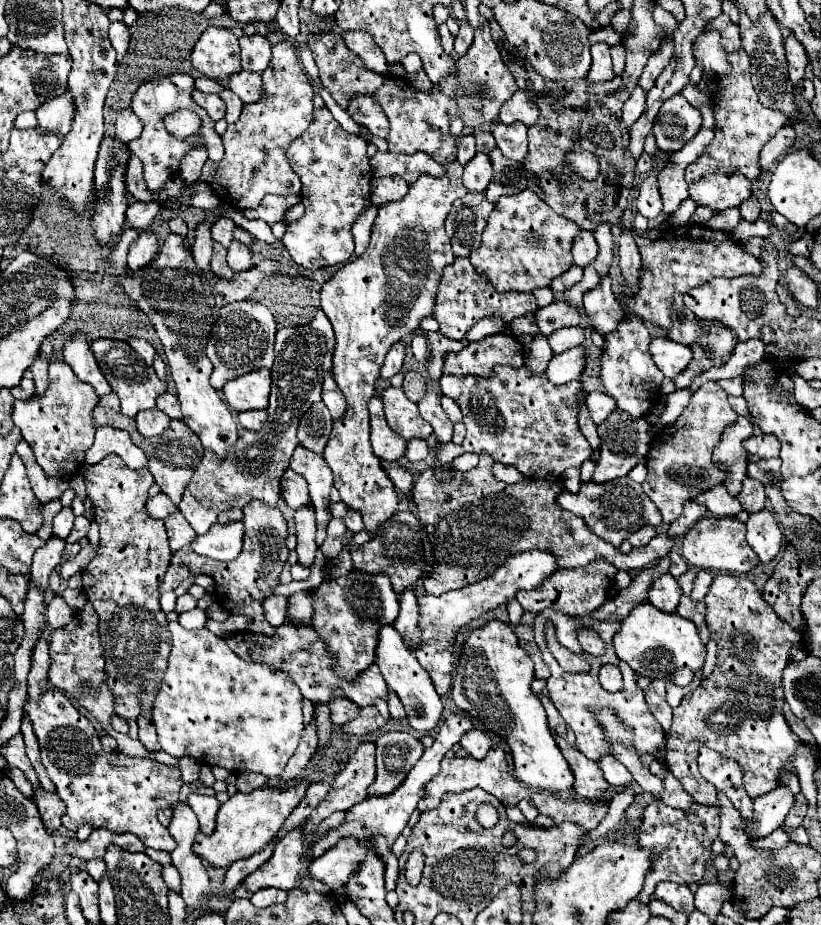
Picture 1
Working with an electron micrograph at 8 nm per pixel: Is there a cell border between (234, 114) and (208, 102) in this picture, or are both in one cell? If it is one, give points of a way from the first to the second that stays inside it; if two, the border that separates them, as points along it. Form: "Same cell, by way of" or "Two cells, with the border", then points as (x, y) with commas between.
Two cells, with the border (219, 94), (220, 98), (223, 100), (223, 103), (226, 107), (224, 119)

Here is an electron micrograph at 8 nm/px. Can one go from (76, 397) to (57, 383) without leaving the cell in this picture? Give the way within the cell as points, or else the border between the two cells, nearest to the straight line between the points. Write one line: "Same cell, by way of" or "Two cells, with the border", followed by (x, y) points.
Same cell, by way of (68, 391)

